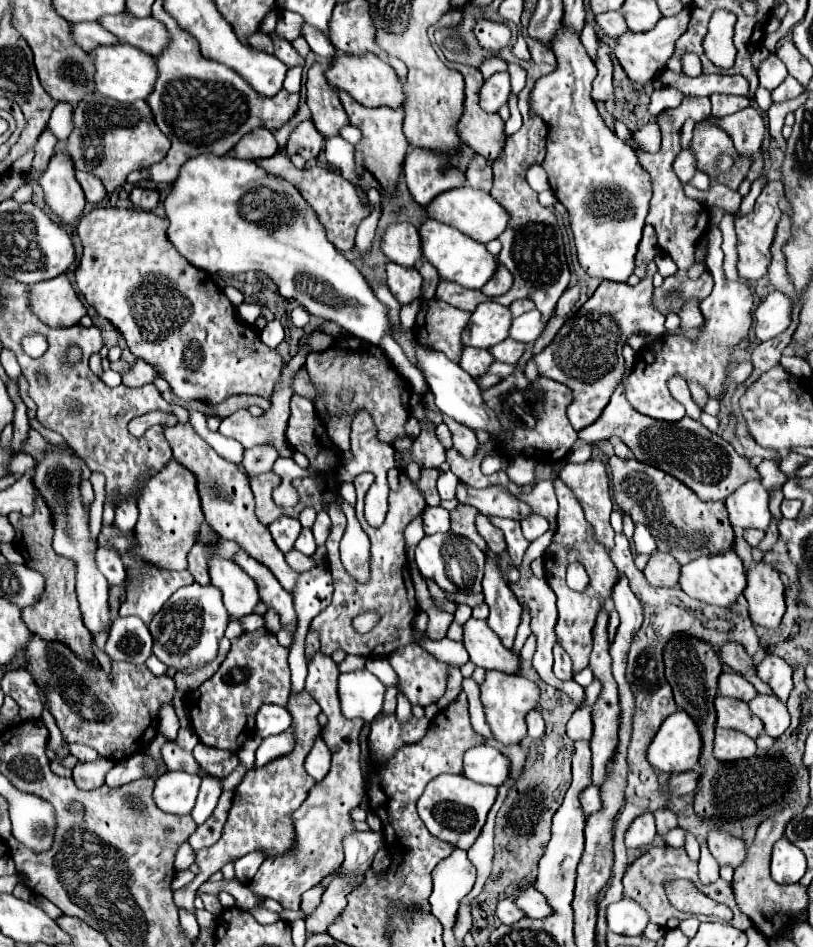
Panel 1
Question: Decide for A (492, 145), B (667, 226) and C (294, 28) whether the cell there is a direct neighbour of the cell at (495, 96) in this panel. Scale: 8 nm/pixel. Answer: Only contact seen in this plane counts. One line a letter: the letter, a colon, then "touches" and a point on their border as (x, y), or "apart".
A: touches (479, 101)
B: apart
C: apart

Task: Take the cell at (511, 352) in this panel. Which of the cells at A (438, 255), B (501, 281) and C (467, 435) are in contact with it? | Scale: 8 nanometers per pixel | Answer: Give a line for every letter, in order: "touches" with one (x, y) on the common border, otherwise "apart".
A: apart
B: apart
C: apart

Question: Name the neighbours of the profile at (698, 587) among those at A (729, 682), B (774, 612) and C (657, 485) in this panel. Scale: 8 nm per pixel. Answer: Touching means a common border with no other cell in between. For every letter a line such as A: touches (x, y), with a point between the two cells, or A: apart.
A: apart
B: touches (746, 582)
C: touches (707, 554)

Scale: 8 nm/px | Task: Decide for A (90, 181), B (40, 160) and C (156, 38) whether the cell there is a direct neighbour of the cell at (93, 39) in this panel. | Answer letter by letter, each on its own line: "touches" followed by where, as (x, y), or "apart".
A: apart
B: apart
C: touches (108, 31)

